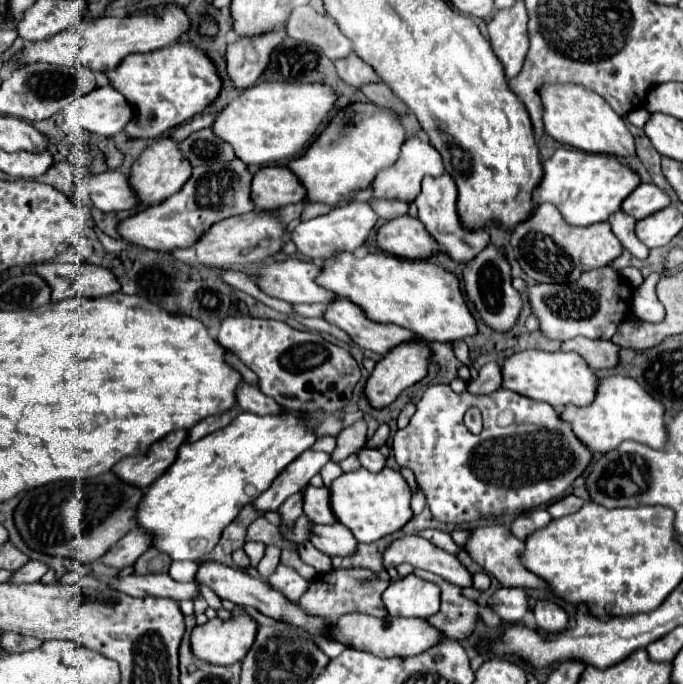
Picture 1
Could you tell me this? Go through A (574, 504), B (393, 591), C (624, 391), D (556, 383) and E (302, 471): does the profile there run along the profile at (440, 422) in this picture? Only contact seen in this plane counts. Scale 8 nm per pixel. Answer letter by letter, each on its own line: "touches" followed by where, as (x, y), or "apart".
A: touches (556, 500)
B: apart
C: touches (574, 433)
D: touches (530, 398)
E: apart

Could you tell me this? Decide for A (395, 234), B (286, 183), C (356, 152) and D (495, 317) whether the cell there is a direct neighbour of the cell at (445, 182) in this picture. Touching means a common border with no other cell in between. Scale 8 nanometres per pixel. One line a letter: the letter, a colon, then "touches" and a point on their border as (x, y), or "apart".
A: touches (429, 233)
B: apart
C: apart
D: touches (482, 250)

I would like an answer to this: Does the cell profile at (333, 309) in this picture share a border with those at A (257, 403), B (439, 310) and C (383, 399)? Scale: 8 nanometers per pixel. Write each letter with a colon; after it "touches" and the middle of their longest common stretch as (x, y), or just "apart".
A: apart
B: touches (376, 321)
C: touches (397, 345)

